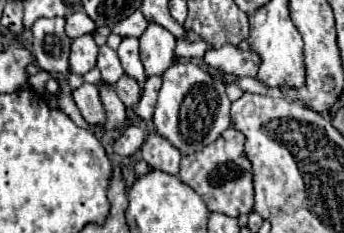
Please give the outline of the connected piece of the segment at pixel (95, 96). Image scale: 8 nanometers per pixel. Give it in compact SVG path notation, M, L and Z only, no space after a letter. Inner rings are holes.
M83 82L83 86L73 90L73 100L75 100L77 108L81 110L83 118L89 124L97 124L99 128L103 128L105 112L103 112L103 102L101 102L101 96L99 96L99 86L97 84Z

